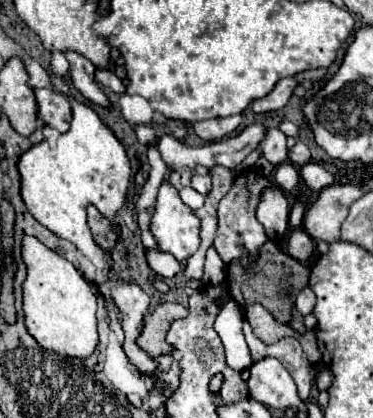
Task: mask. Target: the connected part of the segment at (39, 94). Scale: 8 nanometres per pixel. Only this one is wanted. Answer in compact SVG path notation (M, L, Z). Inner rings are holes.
M51 87L33 89L33 93L37 101L37 119L57 129L59 133L65 133L69 129L69 119L71 119L71 105L67 95L61 95Z

